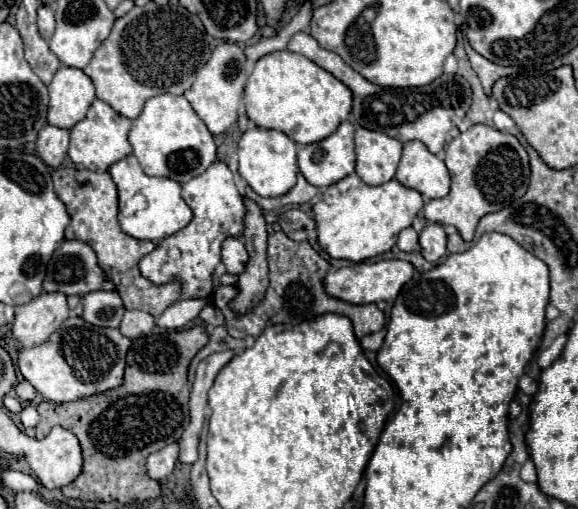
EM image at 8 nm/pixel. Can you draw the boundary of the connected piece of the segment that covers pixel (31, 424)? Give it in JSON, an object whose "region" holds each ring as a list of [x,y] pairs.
{"region":[[[25,406],[25,408],[21,410],[21,424],[25,426],[25,430],[35,428],[35,426],[39,424],[39,420],[41,420],[41,416],[37,414],[37,410],[35,410],[33,406]]]}

